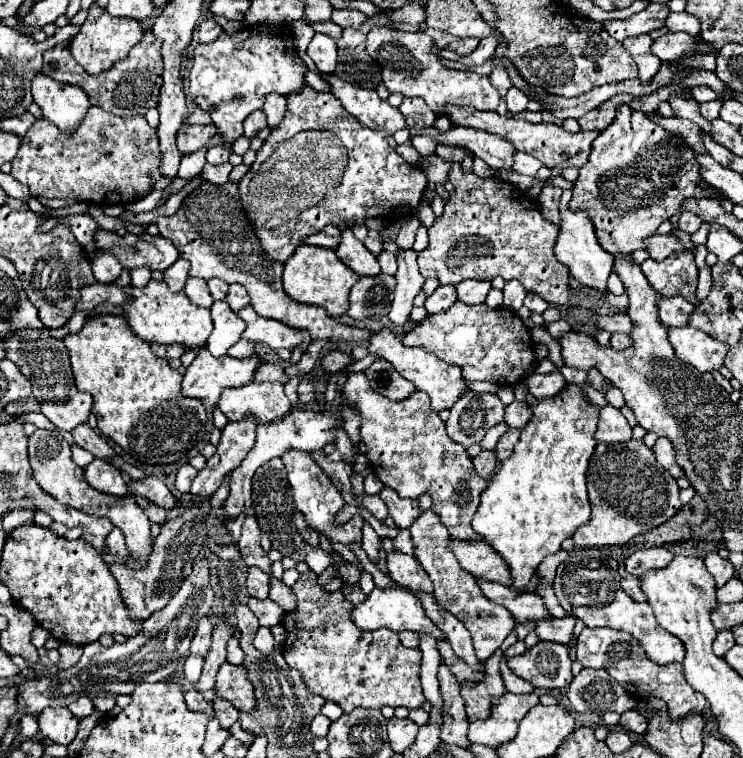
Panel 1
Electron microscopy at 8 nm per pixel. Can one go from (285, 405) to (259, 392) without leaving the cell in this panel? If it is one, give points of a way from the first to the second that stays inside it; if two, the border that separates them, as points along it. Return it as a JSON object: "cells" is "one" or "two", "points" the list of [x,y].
{"cells":"one","points":[[273,394]]}

